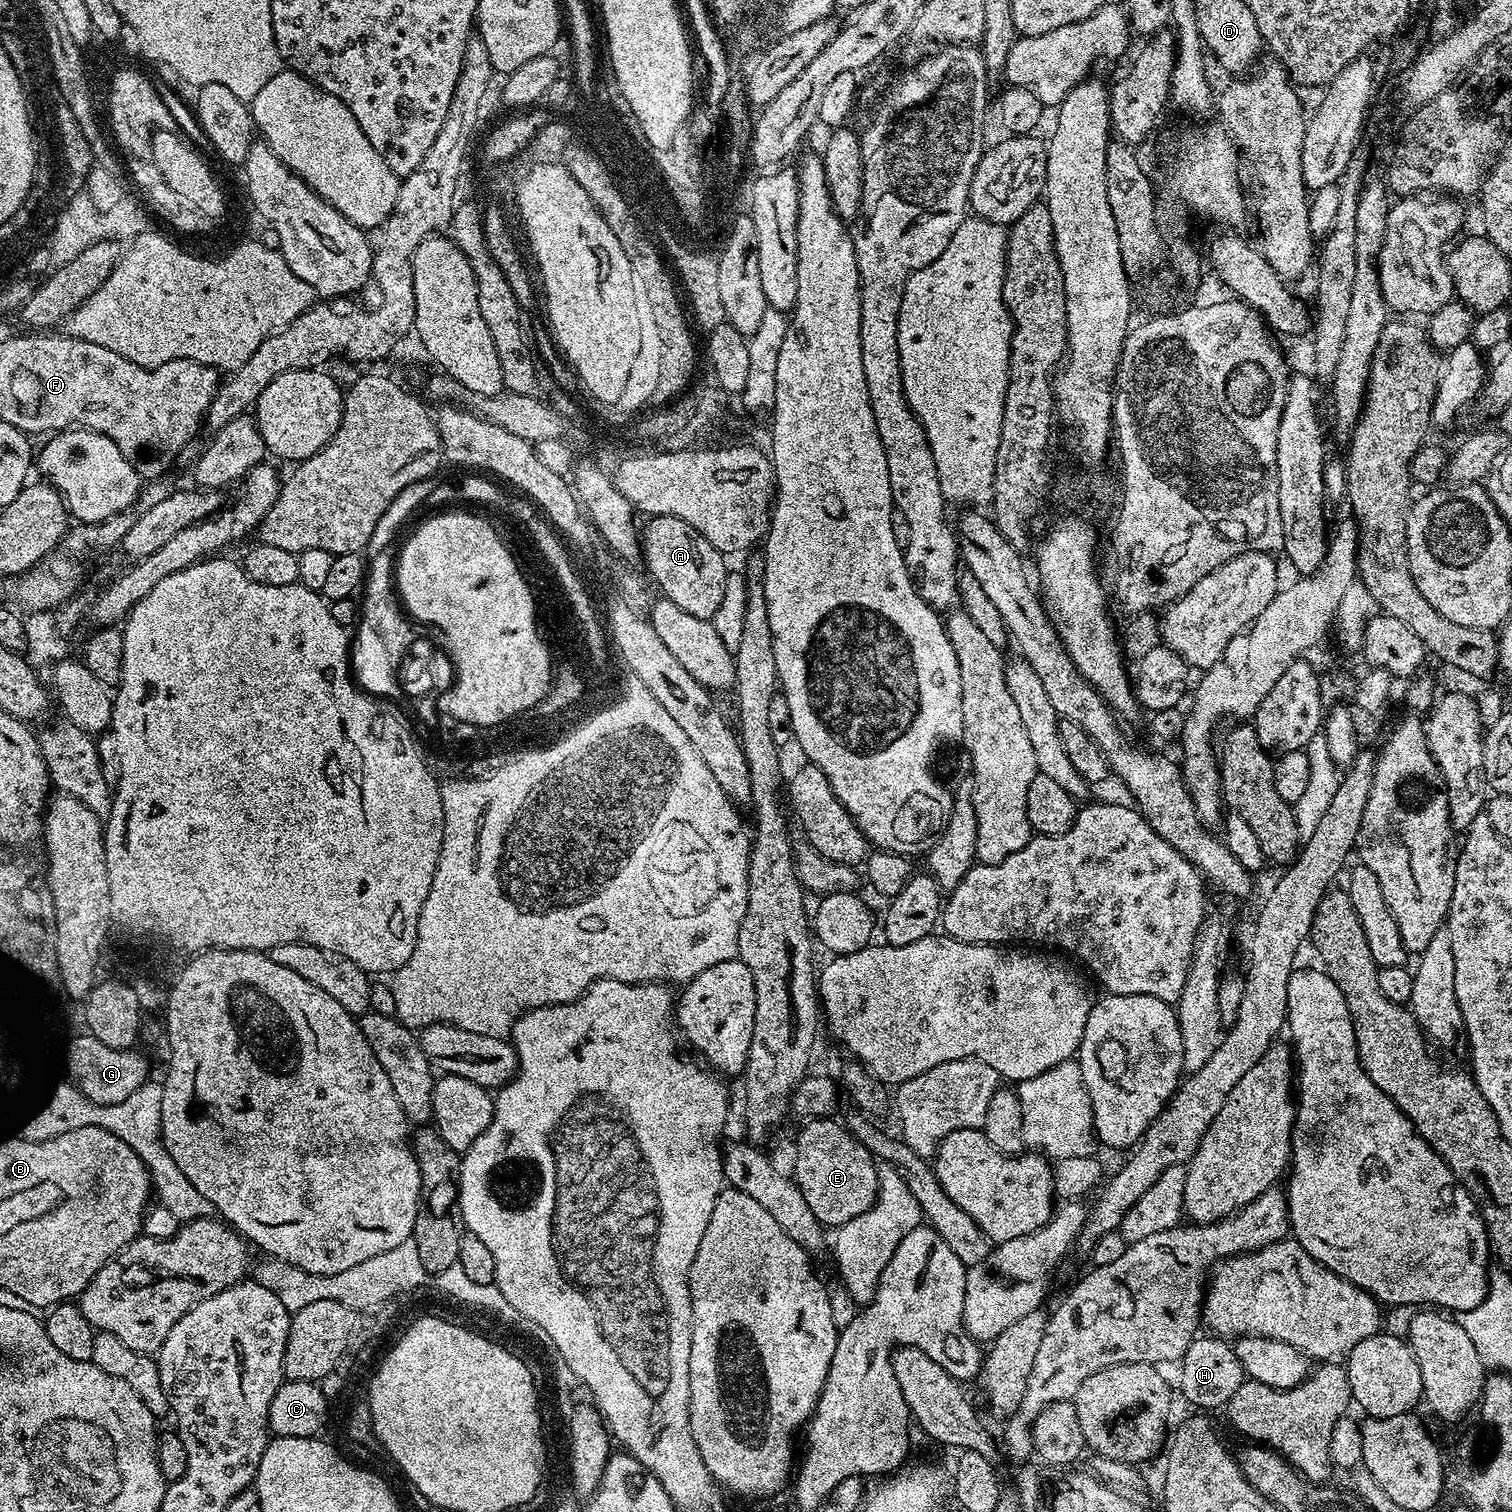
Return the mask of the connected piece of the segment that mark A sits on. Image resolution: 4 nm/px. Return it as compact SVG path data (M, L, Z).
M656 516L651 517L649 522L650 524L647 528L645 526L642 534L642 558L651 576L662 590L661 595L670 599L684 612L694 614L694 618L712 620L722 606L722 598L726 598L726 582L730 565L724 561L727 560L725 553L710 546L710 542L706 542L706 538L702 538L702 534L694 530L694 526L690 526L688 522L678 517Z

